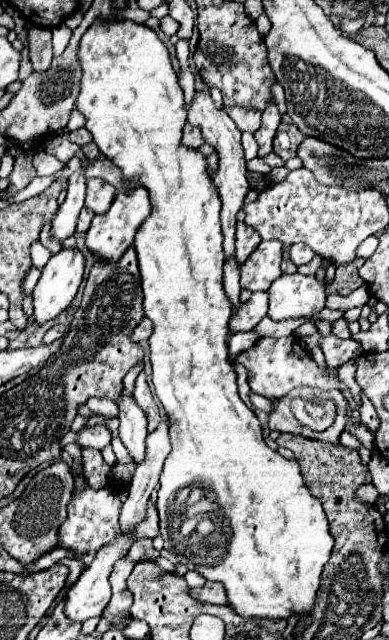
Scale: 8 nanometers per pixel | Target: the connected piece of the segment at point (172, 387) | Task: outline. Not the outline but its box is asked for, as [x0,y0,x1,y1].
[76,22,334,620]

